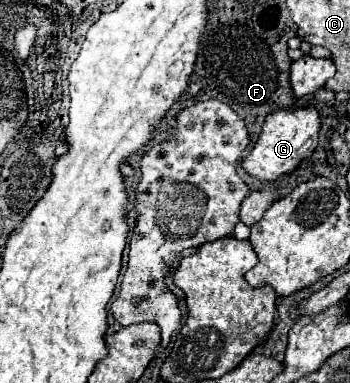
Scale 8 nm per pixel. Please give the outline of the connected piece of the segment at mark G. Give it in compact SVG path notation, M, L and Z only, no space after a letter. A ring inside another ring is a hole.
M290 108L290 110L274 110L266 116L262 132L248 156L242 160L242 168L262 180L262 182L276 182L278 178L292 174L318 146L318 130L320 130L320 114L316 108Z

